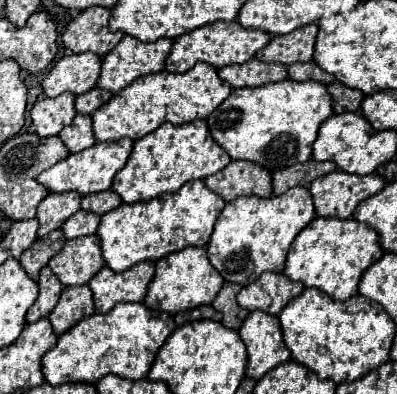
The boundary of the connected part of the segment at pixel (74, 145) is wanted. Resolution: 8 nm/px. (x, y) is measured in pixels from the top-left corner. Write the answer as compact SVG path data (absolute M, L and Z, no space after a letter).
M76 114L72 124L66 126L58 136L68 152L82 152L88 146L96 144L96 138L92 134L92 120L88 114Z

